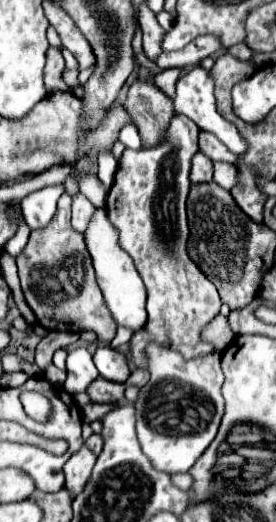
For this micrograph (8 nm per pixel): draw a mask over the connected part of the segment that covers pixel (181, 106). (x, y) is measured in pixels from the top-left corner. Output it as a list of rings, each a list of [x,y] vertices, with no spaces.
[[[200,65],[194,67],[192,71],[188,71],[186,75],[182,75],[176,83],[176,97],[174,97],[174,107],[176,113],[182,113],[186,117],[190,117],[202,131],[210,131],[214,133],[232,153],[244,153],[246,151],[246,141],[238,135],[236,127],[226,121],[218,111],[216,111],[216,99],[214,99],[214,83],[208,75],[206,69],[202,69]]]

